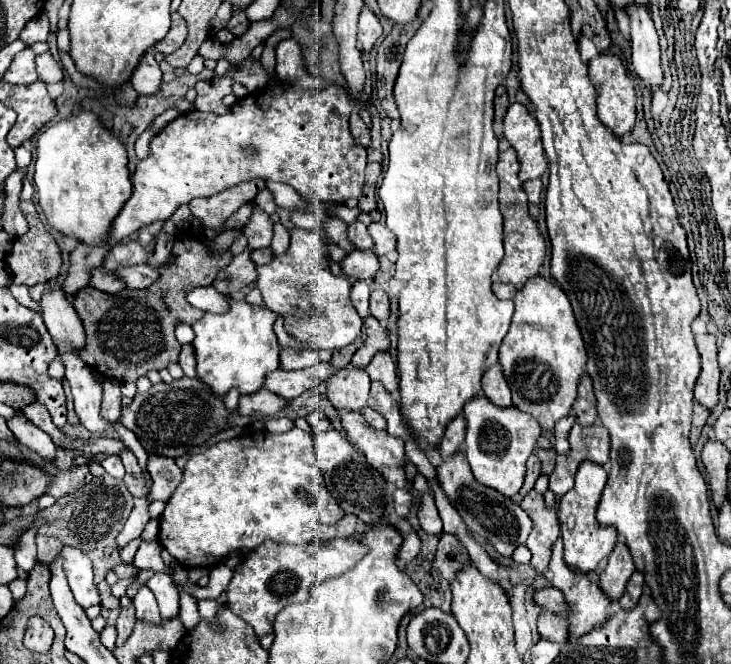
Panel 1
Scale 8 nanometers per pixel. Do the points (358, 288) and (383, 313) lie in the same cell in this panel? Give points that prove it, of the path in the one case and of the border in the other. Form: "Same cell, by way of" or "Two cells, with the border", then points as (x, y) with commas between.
Two cells, with the border (370, 315), (369, 300), (372, 286)

